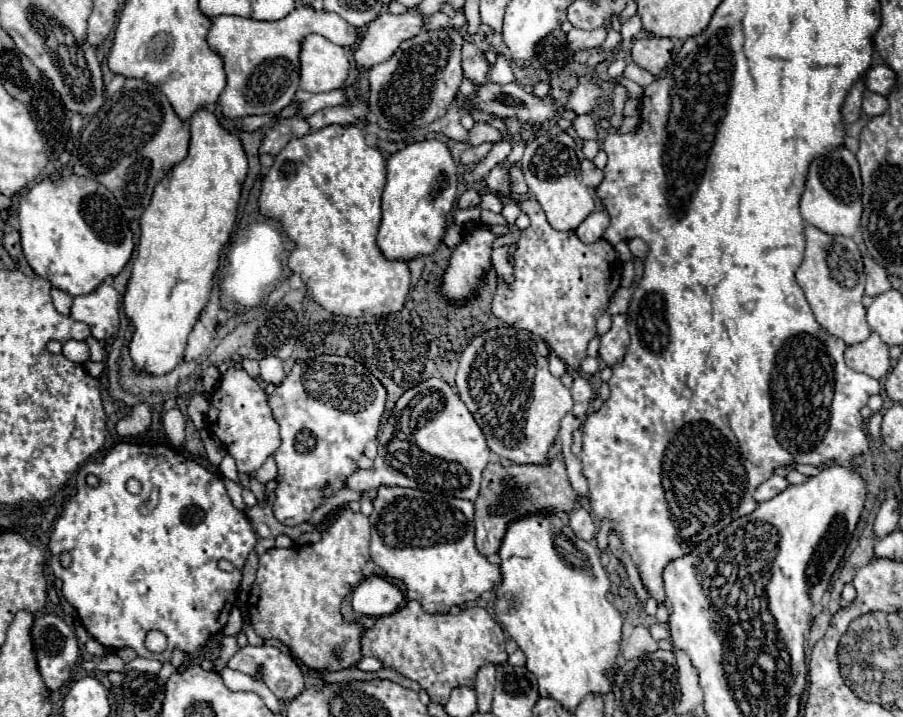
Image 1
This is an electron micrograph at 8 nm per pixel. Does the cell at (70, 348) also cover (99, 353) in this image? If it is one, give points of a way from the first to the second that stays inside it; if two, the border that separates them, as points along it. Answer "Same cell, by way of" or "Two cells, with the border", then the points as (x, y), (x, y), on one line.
Two cells, with the border (85, 340), (85, 343), (87, 343), (87, 345), (89, 346), (90, 360)

